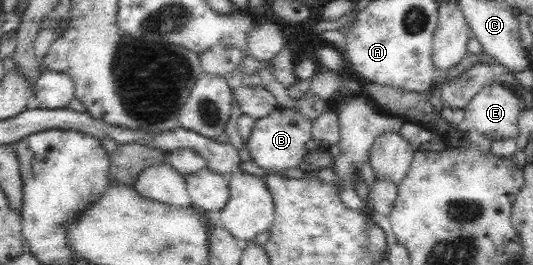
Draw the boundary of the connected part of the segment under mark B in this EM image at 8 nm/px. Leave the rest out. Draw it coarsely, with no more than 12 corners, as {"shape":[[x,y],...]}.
{"shape":[[295,108],[255,119],[245,142],[270,175],[299,168],[312,121]]}

